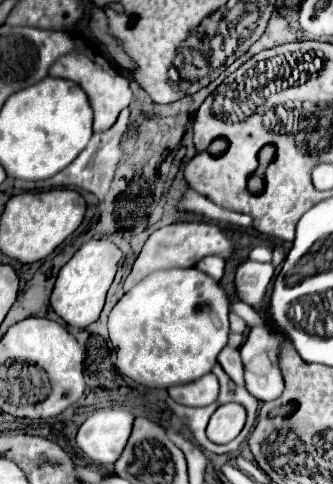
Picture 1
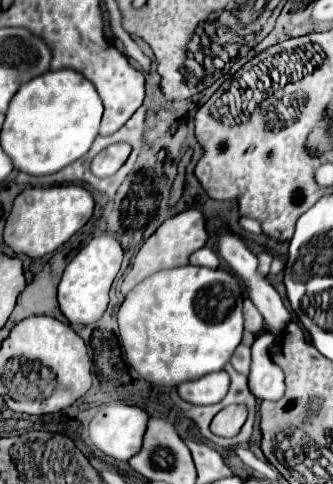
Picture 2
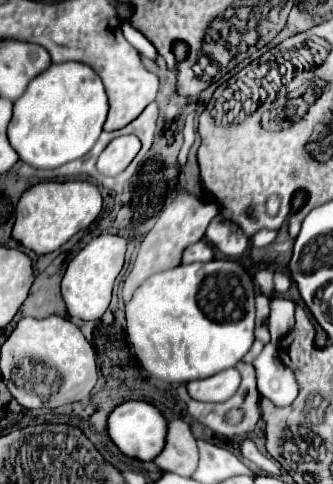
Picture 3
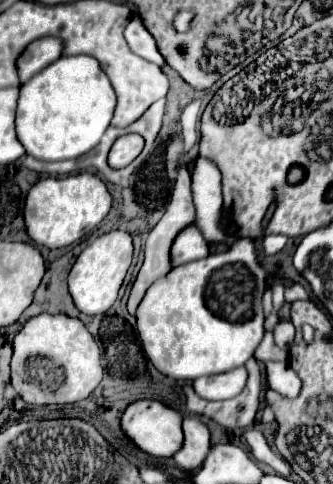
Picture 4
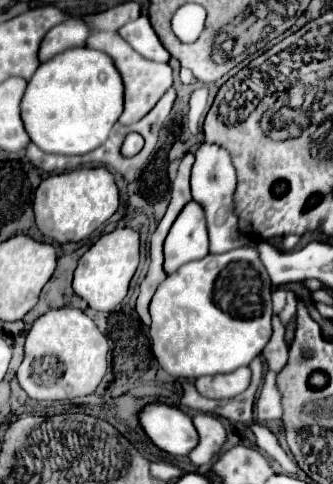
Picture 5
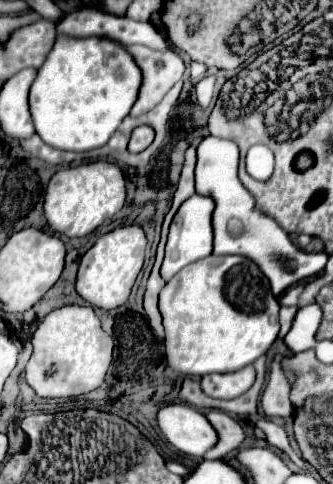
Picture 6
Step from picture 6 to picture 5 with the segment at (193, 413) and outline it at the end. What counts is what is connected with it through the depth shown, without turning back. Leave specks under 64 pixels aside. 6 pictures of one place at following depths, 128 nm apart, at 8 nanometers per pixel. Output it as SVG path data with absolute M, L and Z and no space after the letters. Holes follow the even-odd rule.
M148 404L140 410L138 424L156 448L172 456L186 456L198 444L192 416L184 414L180 408Z

